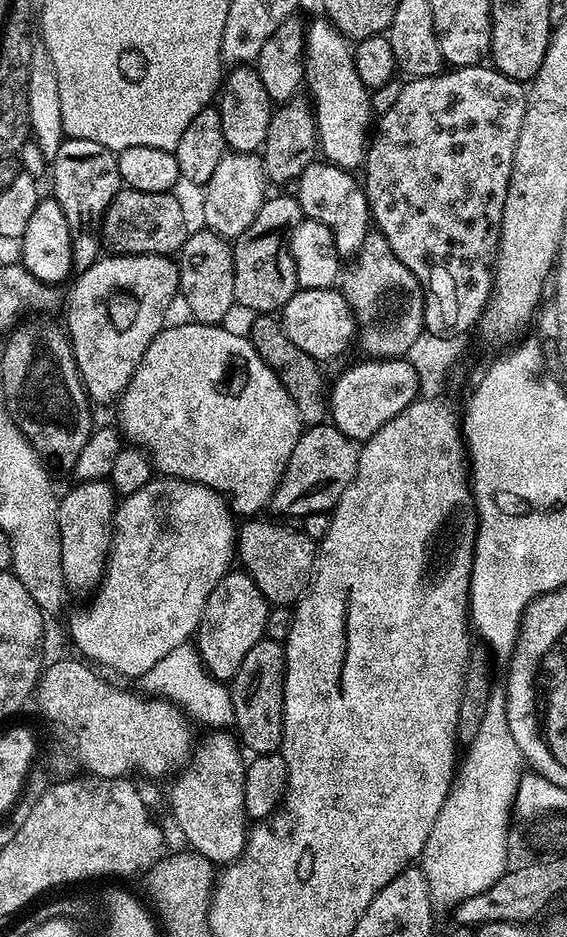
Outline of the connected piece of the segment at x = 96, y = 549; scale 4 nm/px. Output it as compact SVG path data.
M81 480L73 485L65 496L63 493L59 497L56 506L62 542L62 574L69 589L87 593L104 579L112 550L118 493L108 480Z

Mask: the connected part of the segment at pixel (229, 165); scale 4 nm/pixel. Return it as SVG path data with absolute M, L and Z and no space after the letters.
M229 151L221 158L214 174L211 175L204 192L203 227L225 238L235 238L245 232L258 218L258 210L266 199L266 177L264 162L259 155L251 152Z

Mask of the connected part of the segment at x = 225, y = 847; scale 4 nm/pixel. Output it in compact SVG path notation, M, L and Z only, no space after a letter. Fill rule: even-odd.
M231 731L209 732L212 733L201 744L199 741L195 745L188 767L175 777L171 819L182 826L182 834L186 834L191 851L202 854L213 865L227 866L244 853L250 831L244 815L246 760L240 757L241 745Z

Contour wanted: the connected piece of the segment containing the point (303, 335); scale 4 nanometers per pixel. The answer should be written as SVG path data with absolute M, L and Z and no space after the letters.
M300 288L286 302L282 310L282 323L286 334L301 350L306 350L318 362L340 356L348 347L353 347L358 336L356 313L346 302L343 291L331 288Z

